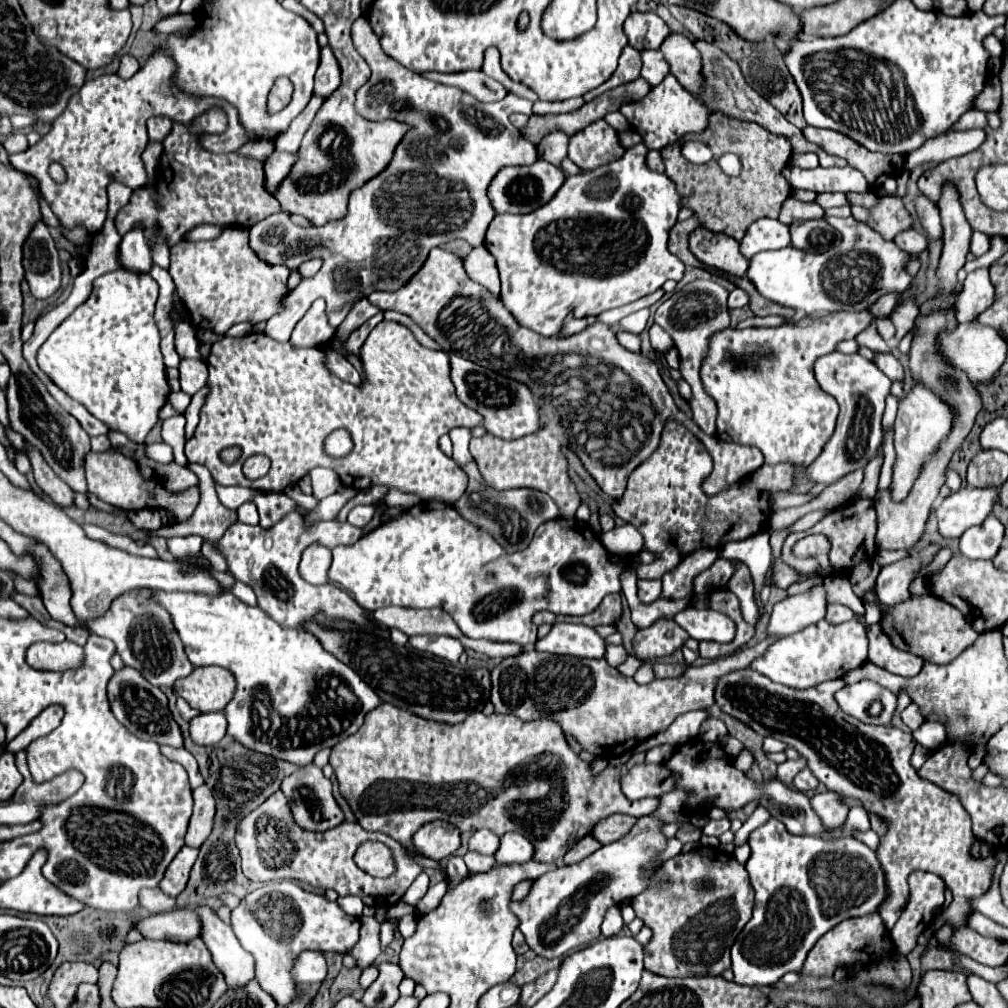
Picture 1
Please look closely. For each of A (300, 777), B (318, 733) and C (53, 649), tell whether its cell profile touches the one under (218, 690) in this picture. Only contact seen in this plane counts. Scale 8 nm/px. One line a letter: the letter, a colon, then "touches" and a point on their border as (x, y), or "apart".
A: apart
B: touches (229, 672)
C: apart

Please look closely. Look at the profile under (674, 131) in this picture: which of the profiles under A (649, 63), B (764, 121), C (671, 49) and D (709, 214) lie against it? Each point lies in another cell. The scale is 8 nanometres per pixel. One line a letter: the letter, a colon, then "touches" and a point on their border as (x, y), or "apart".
A: touches (661, 81)
B: touches (703, 105)
C: touches (682, 84)
D: touches (704, 128)

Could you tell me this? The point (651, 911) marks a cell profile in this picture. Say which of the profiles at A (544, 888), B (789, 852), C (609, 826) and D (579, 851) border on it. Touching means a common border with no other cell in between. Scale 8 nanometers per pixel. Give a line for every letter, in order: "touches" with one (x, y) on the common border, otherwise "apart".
A: touches (647, 885)
B: touches (750, 916)
C: apart
D: apart

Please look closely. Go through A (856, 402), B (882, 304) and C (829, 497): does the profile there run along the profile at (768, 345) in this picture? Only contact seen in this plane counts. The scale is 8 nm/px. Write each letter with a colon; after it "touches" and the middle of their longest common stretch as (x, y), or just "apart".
A: touches (831, 396)
B: touches (870, 313)
C: apart

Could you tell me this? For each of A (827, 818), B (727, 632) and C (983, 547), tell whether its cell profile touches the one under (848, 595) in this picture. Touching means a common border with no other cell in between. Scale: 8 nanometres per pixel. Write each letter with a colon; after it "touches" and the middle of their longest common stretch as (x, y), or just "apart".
A: apart
B: apart
C: apart

